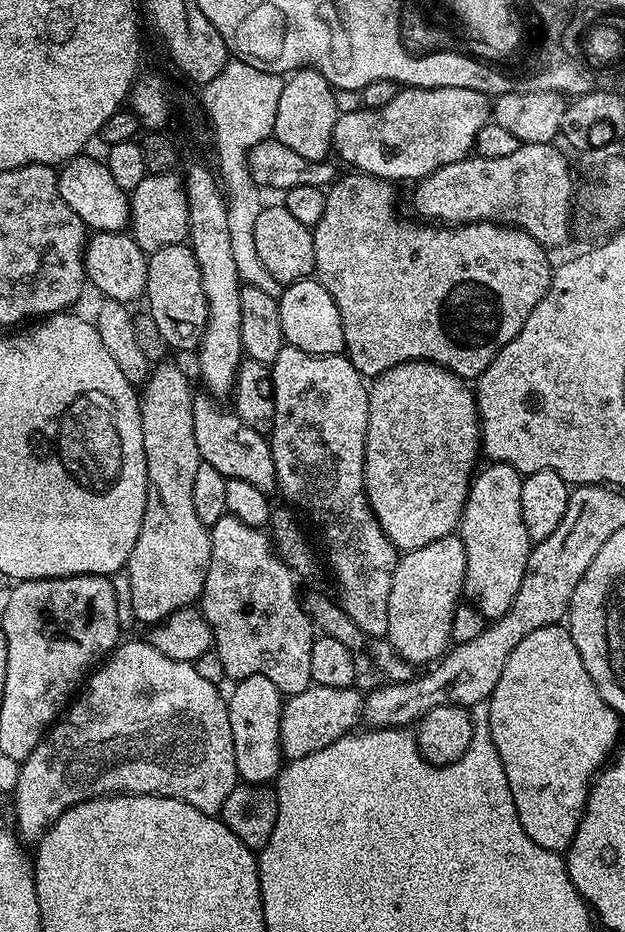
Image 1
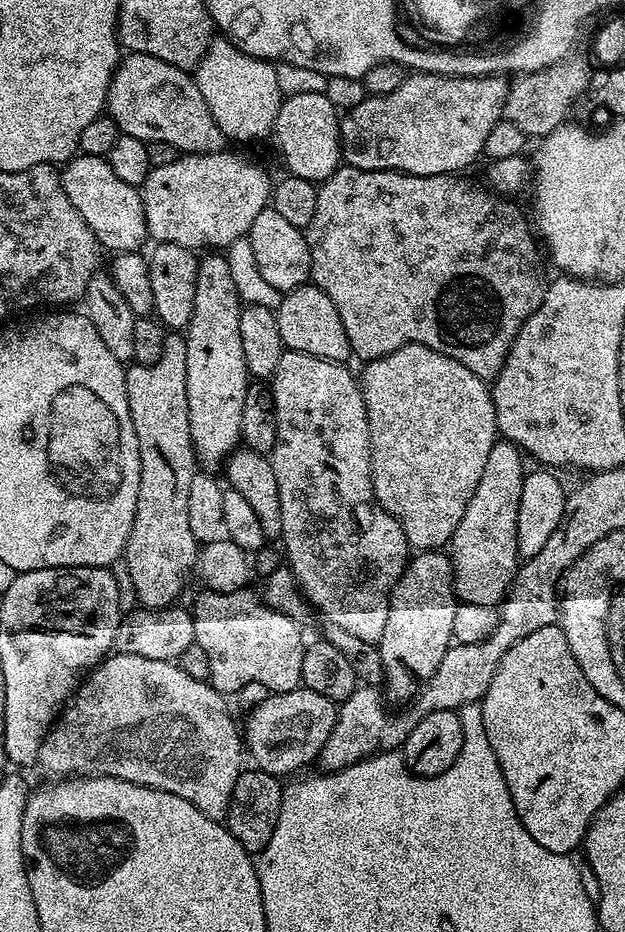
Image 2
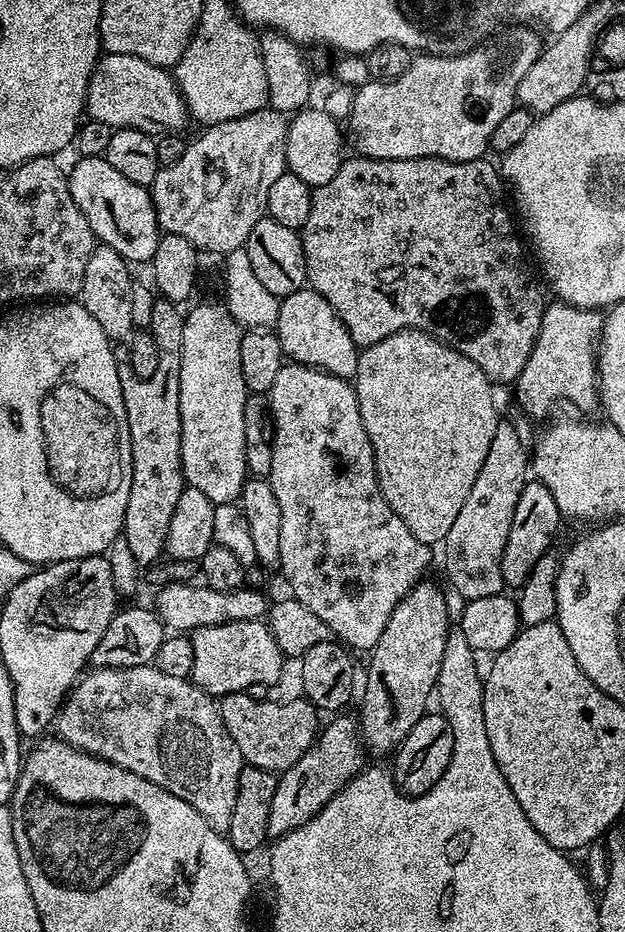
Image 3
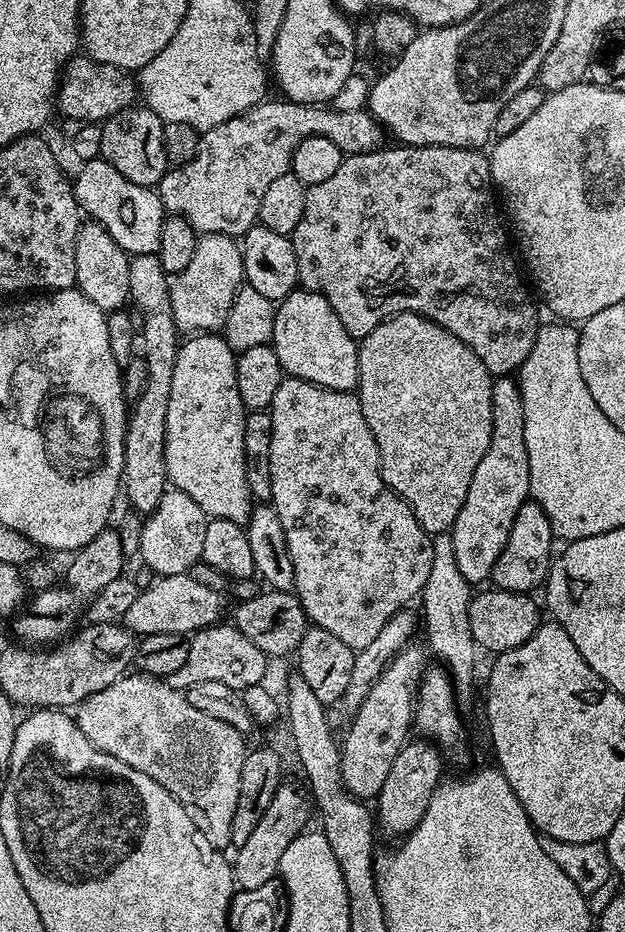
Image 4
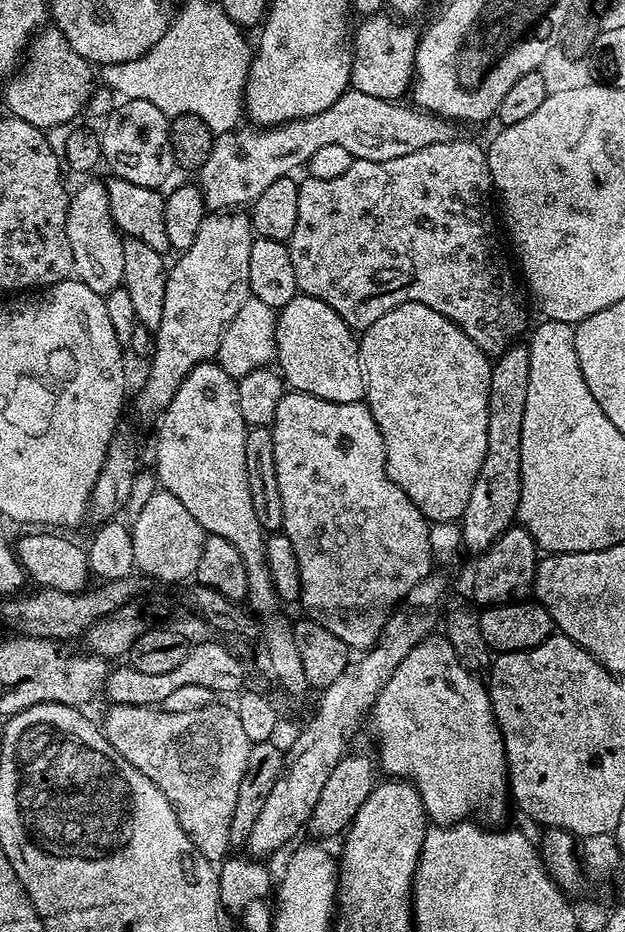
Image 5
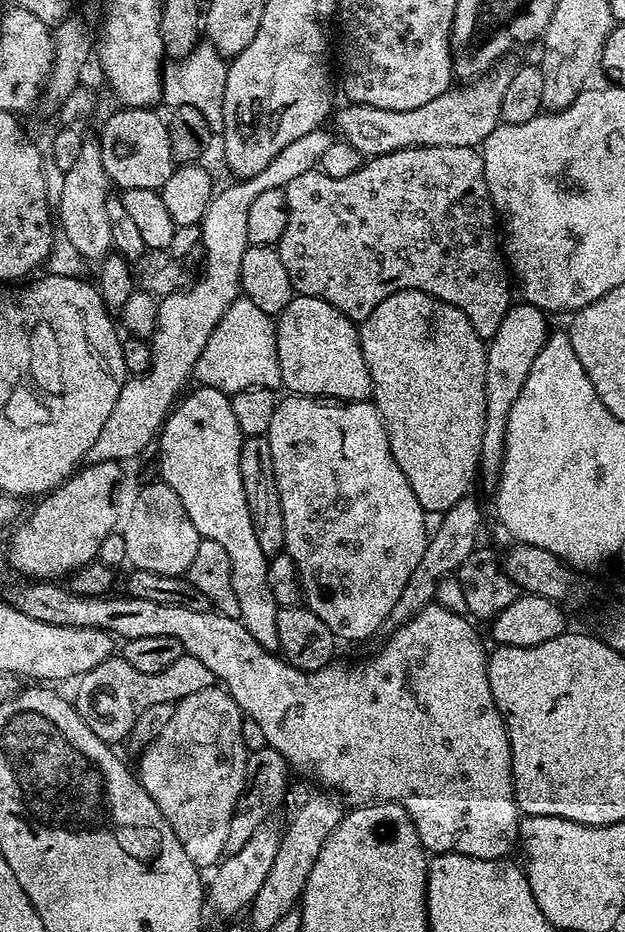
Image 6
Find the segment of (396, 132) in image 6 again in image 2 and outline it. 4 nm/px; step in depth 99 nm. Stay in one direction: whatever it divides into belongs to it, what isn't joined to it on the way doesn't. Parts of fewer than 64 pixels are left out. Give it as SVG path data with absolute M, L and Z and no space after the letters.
M221 150L219 152L198 152L195 154L180 154L174 162L170 162L170 166L158 166L148 173L148 177L142 185L142 195L144 197L144 213L146 214L146 226L148 227L148 235L156 244L177 244L178 246L186 246L193 250L224 250L228 245L233 244L236 240L242 240L247 237L250 226L254 226L254 218L258 218L258 214L263 208L269 207L270 197L274 187L273 177L268 177L268 172L260 164L255 164L252 160L247 160L244 156L239 156L236 152L228 152L229 150Z

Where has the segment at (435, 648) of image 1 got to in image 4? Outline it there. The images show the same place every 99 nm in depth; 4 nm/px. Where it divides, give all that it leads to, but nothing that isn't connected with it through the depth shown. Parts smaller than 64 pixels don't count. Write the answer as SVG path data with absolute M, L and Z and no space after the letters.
M405 646L382 670L382 674L372 684L359 708L351 713L352 725L348 728L340 749L340 769L344 787L358 800L372 802L377 799L390 775L394 758L409 743L409 732L414 726L416 710L416 689L426 671L423 647Z

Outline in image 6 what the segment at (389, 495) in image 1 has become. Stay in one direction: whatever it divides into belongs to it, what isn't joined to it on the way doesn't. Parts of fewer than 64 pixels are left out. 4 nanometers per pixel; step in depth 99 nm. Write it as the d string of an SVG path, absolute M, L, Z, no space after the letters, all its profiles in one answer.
M398 290L390 294L359 325L360 349L372 379L371 403L375 404L382 422L386 426L386 434L390 442L390 450L394 454L394 462L406 474L406 482L410 482L410 490L414 490L414 498L424 507L425 512L445 512L454 506L462 497L469 495L472 483L477 483L480 470L480 451L482 450L482 430L486 426L486 354L488 353L485 341L470 326L470 318L458 306L450 302L442 302L422 290Z

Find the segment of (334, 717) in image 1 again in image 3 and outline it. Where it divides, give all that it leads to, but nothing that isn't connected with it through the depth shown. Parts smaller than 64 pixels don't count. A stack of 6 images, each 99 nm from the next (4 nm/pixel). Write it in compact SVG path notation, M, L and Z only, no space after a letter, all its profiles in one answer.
M231 692L219 699L223 724L249 767L279 774L298 762L315 743L320 730L319 711L306 698L298 698L280 704L258 700L246 692Z

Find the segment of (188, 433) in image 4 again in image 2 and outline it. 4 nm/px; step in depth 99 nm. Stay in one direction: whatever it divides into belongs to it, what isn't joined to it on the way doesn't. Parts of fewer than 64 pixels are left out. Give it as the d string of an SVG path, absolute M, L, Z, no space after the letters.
M212 250L201 255L199 262L194 286L194 314L190 314L184 336L186 402L190 410L190 438L196 448L197 461L205 469L216 470L241 443L242 410L246 406L250 377L246 357L242 355L242 334L238 334L242 301L230 279L227 255Z

